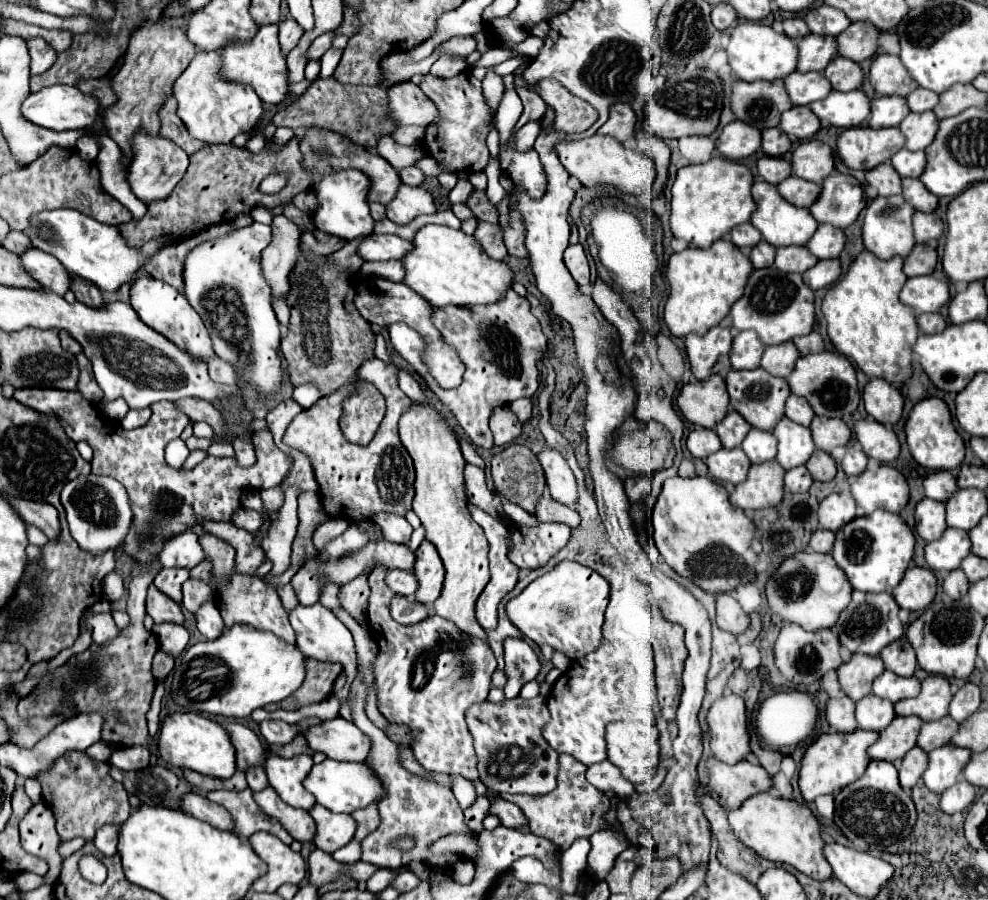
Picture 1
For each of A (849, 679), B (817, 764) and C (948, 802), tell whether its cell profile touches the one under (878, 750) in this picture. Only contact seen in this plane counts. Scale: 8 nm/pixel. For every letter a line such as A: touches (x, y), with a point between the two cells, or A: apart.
A: apart
B: touches (870, 745)
C: apart

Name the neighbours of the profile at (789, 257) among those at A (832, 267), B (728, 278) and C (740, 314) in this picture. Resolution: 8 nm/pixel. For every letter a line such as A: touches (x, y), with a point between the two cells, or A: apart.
A: touches (811, 267)
B: apart
C: touches (786, 271)

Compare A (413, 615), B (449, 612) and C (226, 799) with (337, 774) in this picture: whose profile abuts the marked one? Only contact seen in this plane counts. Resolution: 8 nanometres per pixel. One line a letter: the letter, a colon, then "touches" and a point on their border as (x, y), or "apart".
A: apart
B: apart
C: apart

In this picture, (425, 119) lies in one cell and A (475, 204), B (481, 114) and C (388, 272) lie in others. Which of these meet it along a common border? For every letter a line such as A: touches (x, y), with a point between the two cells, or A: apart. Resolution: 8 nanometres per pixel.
A: apart
B: touches (433, 102)
C: apart

